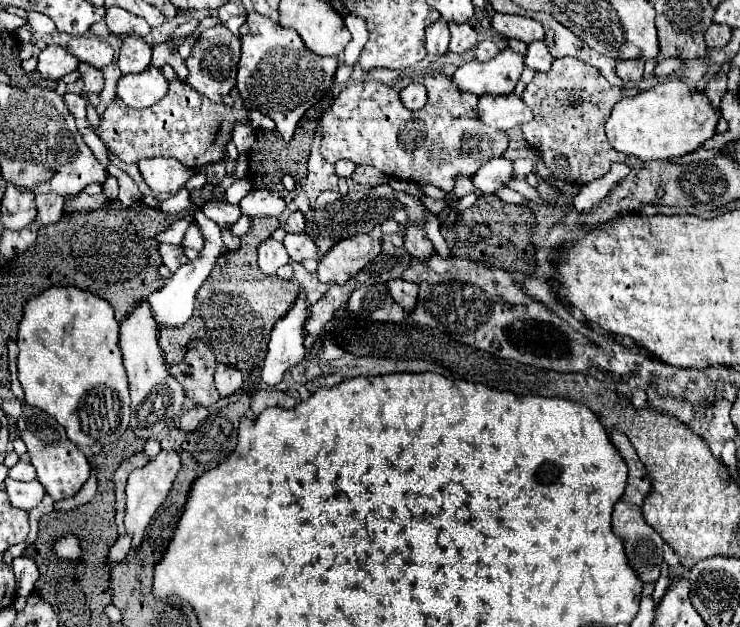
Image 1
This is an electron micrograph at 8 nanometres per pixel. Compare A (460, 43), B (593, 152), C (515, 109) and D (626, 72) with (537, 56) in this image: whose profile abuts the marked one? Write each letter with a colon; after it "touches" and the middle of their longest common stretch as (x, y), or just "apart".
A: apart
B: touches (548, 70)
C: apart
D: apart

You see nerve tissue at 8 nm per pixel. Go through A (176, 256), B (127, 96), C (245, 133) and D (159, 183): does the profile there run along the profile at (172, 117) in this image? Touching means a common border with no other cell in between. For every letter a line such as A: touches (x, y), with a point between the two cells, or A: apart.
A: apart
B: touches (144, 107)
C: touches (234, 126)
D: touches (171, 158)

